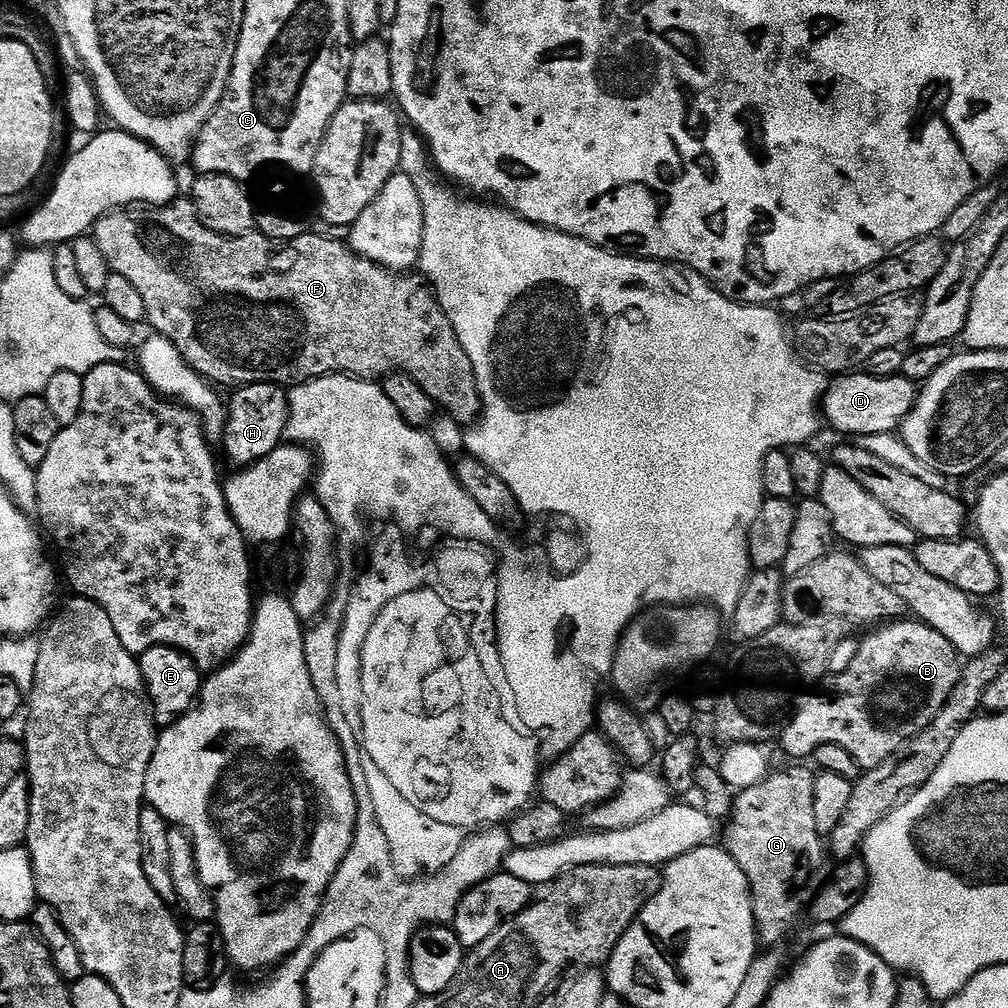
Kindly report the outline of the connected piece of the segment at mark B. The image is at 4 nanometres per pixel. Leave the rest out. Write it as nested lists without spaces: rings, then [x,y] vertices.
[[[900,618],[877,627],[873,632],[876,632],[873,636],[860,640],[860,649],[854,662],[850,662],[842,674],[831,677],[832,685],[825,692],[813,691],[784,725],[778,737],[778,745],[786,755],[796,759],[793,761],[807,761],[818,750],[818,746],[837,744],[849,752],[850,758],[854,758],[861,769],[876,768],[923,728],[930,726],[938,710],[947,702],[960,677],[962,664],[956,649],[946,642],[946,638],[942,638],[942,634],[938,634],[938,630],[915,618]]]

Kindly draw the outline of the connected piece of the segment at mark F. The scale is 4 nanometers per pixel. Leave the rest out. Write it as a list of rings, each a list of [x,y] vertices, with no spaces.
[[[177,198],[171,204],[159,206],[134,206],[131,208],[118,208],[108,212],[96,224],[94,239],[98,250],[106,258],[108,267],[113,273],[126,282],[134,285],[134,290],[142,294],[142,302],[146,302],[146,320],[152,323],[151,331],[158,336],[165,336],[169,342],[182,354],[182,358],[190,367],[213,385],[232,384],[243,386],[245,384],[279,384],[281,386],[295,386],[307,384],[309,380],[317,380],[319,376],[343,374],[354,376],[362,380],[379,381],[381,378],[393,373],[404,373],[414,380],[431,398],[435,407],[443,415],[450,417],[461,426],[471,426],[480,419],[480,391],[476,385],[474,366],[462,350],[462,342],[458,342],[458,334],[454,326],[436,301],[435,295],[419,279],[411,280],[408,274],[397,274],[389,268],[378,266],[366,258],[358,255],[354,249],[349,248],[343,239],[331,240],[328,236],[311,236],[305,234],[293,240],[271,240],[261,232],[250,231],[244,236],[223,236],[206,226],[196,218],[196,211],[191,199]]]

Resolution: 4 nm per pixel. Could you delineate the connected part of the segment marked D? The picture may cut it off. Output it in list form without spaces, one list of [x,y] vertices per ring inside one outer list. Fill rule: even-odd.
[[[844,374],[833,380],[836,381],[829,388],[827,385],[822,396],[822,416],[827,427],[829,424],[830,427],[837,428],[840,432],[845,432],[848,435],[845,437],[848,438],[882,436],[895,433],[900,425],[903,424],[906,414],[910,414],[918,391],[917,385],[913,381],[907,380],[905,376],[901,375],[891,376],[890,378],[874,378],[863,374]]]

